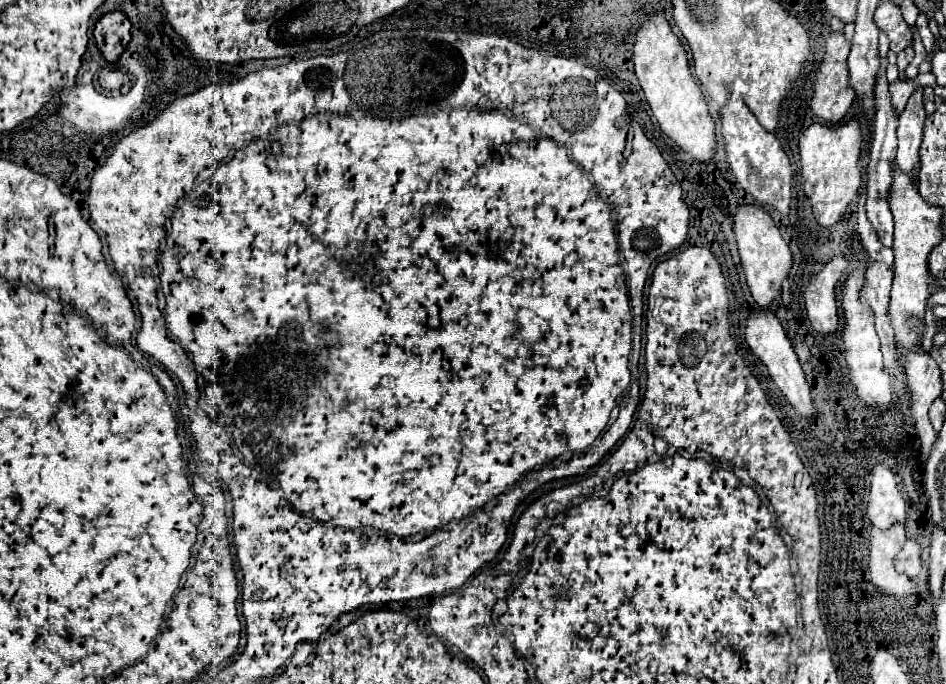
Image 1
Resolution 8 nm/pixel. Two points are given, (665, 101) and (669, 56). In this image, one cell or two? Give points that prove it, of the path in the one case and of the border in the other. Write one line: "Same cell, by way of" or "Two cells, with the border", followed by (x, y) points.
Same cell, by way of (665, 79)

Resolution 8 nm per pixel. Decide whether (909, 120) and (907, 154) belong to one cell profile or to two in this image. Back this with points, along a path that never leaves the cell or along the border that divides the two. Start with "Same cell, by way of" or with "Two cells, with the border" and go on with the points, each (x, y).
Same cell, by way of (914, 144), (909, 154)

